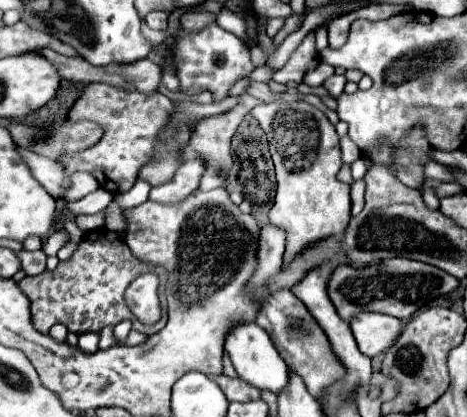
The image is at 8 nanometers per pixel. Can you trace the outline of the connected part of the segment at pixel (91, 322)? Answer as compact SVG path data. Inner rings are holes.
M98 228L86 234L82 244L66 262L58 262L58 266L52 272L26 276L18 282L18 286L32 302L32 322L38 332L48 334L50 326L54 324L64 324L74 334L100 332L104 326L118 324L124 318L128 318L132 320L134 330L150 336L164 328L166 318L160 318L152 326L144 326L140 320L134 320L132 312L124 302L124 288L128 288L136 274L142 272L158 274L164 270L152 270L148 264L142 264L136 256L132 256L124 232L110 232L106 228Z

